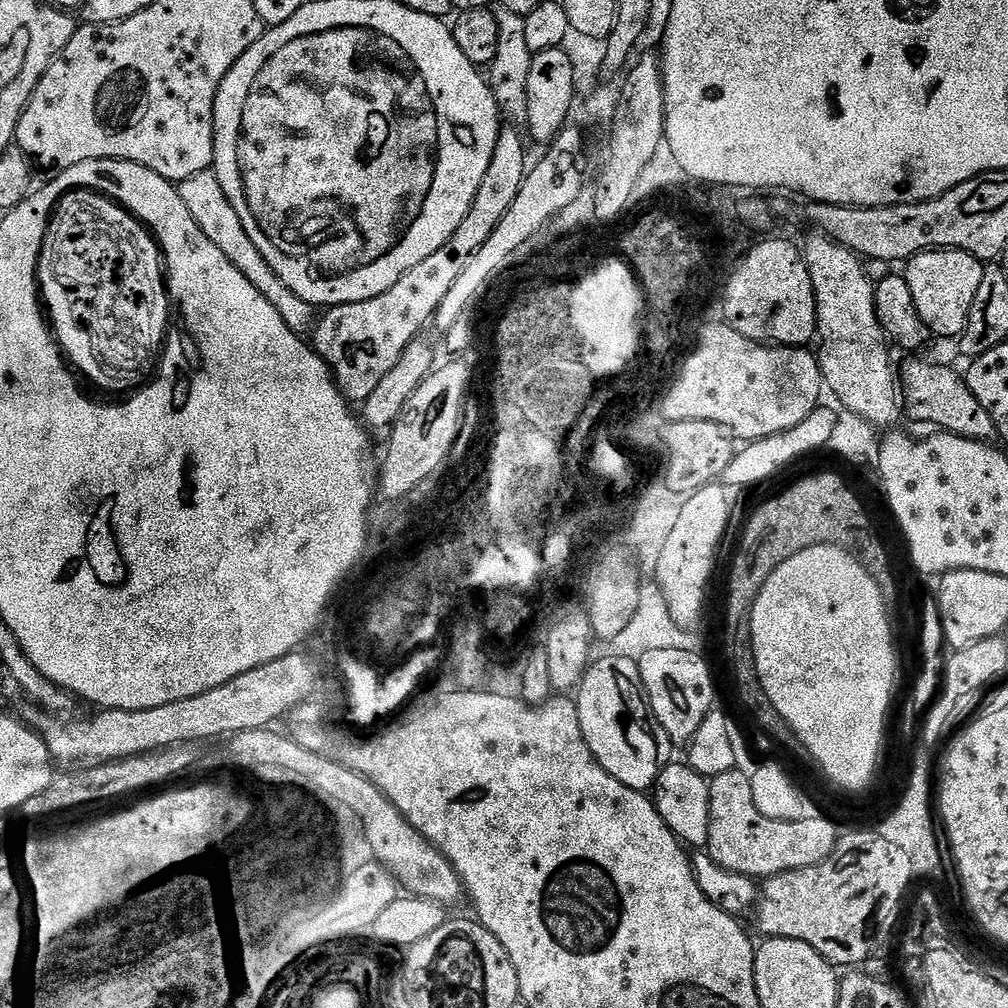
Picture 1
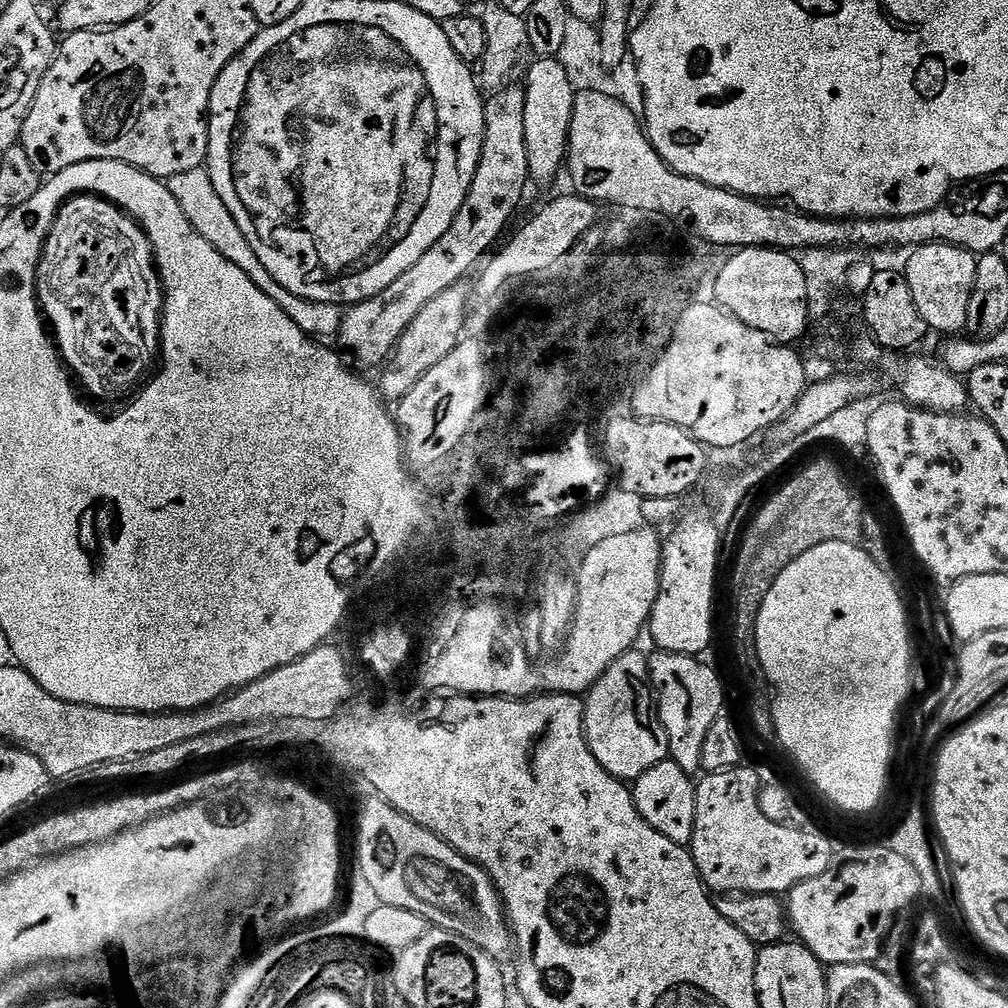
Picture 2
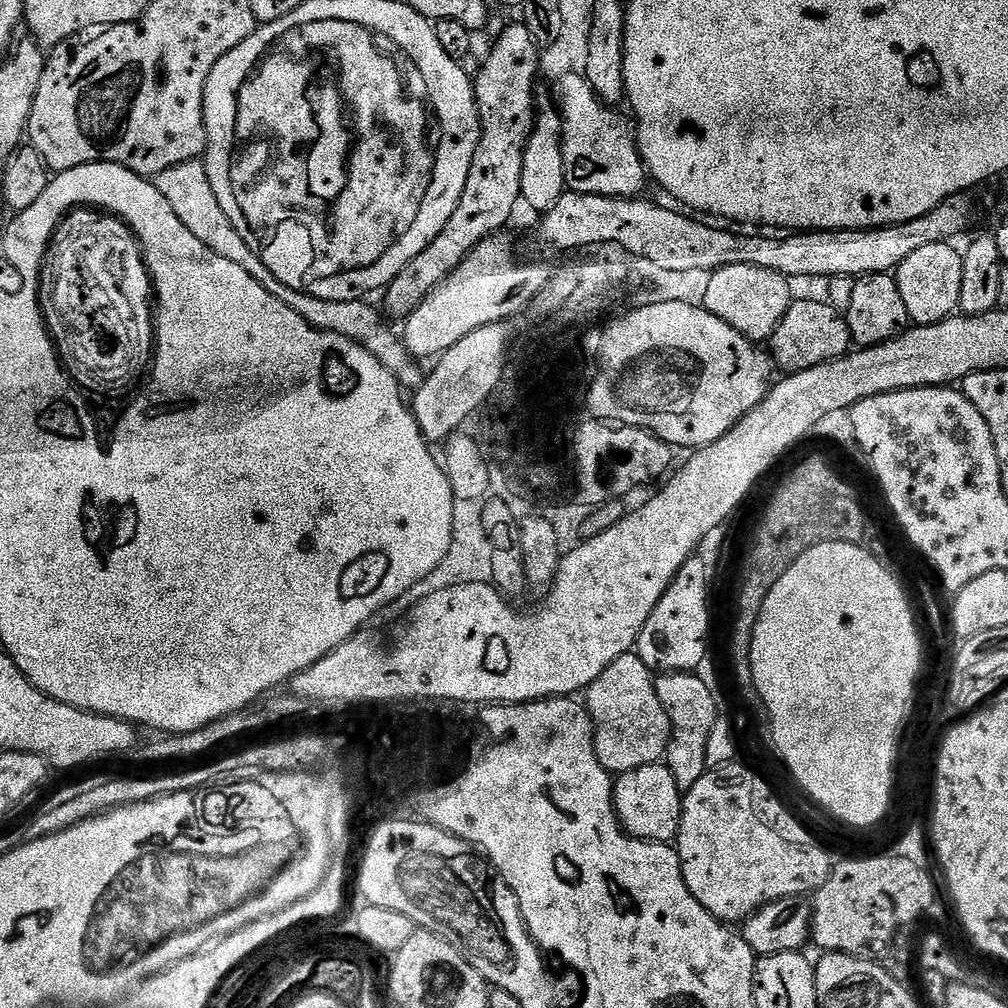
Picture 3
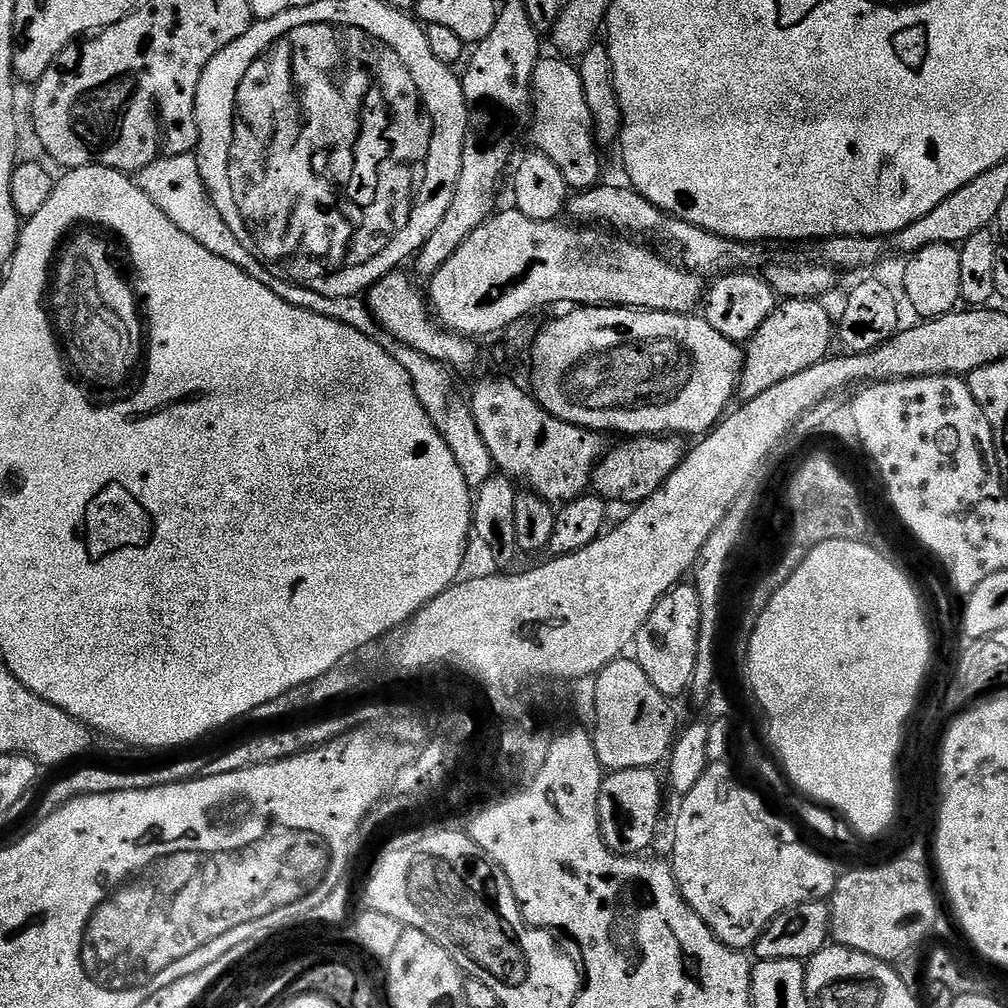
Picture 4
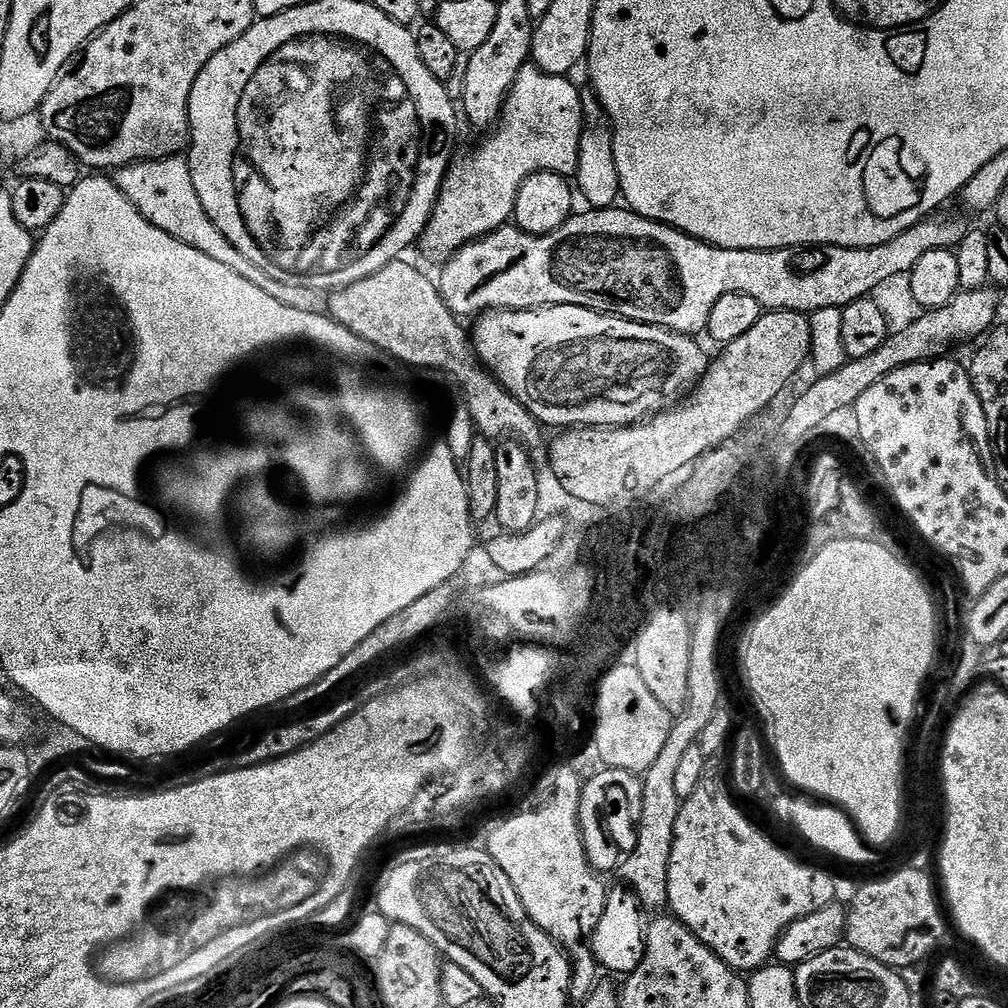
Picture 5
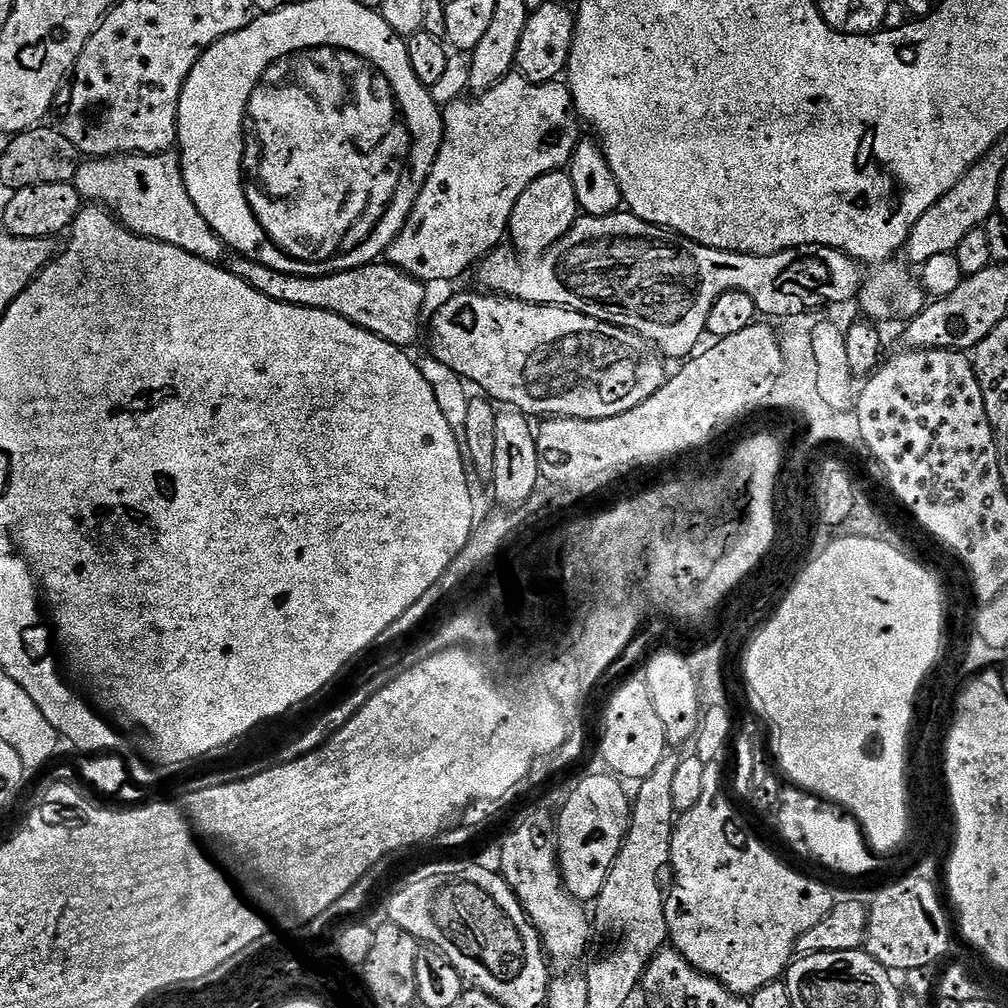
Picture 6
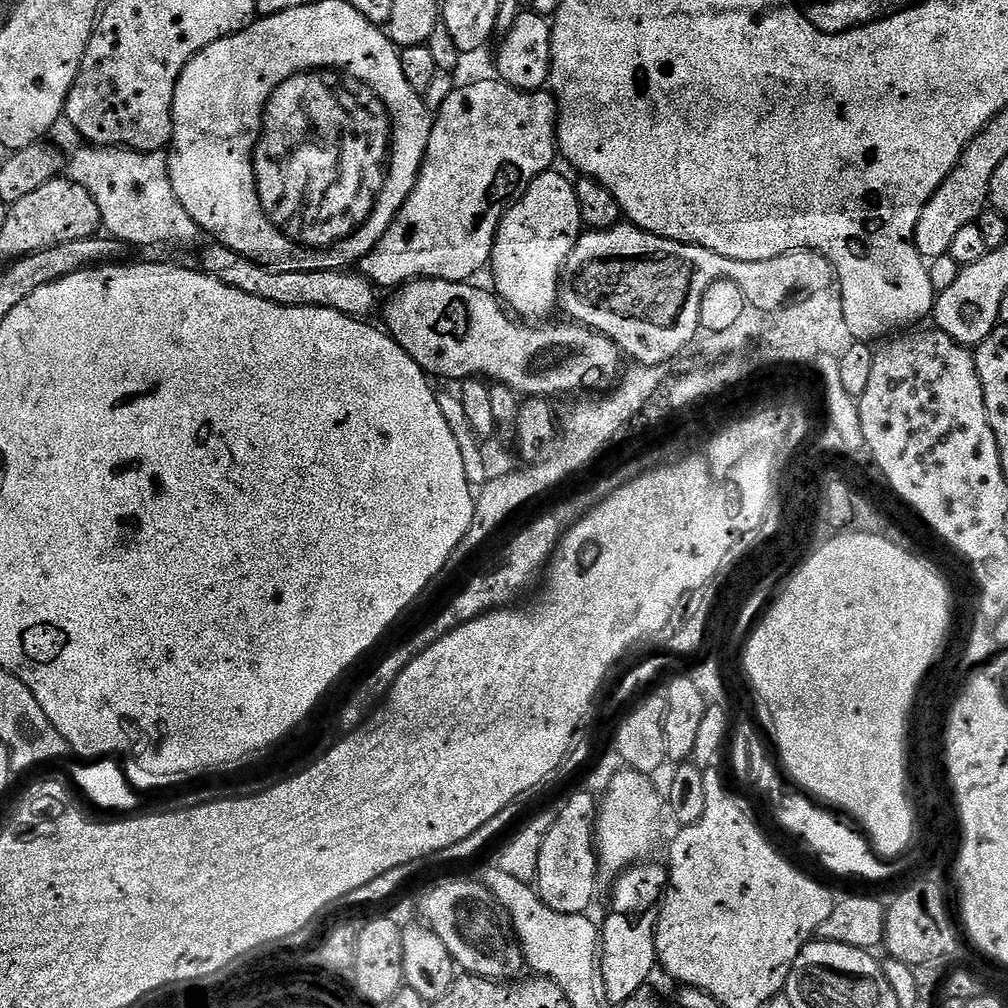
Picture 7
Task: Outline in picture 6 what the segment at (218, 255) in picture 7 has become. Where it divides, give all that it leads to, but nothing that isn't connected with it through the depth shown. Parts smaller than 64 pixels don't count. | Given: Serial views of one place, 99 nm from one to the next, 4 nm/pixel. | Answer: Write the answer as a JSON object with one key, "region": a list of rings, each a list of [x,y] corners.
{"region":[[[239,254],[233,255],[231,258],[233,260],[229,259],[226,264],[228,271],[245,280],[250,287],[258,290],[258,294],[266,294],[266,298],[270,298],[274,302],[282,302],[299,308],[333,312],[346,318],[350,323],[357,324],[359,328],[365,328],[366,331],[372,332],[378,338],[396,344],[402,349],[407,349],[408,344],[414,343],[420,336],[420,319],[424,316],[425,285],[410,274],[403,272],[401,268],[395,268],[393,264],[377,262],[354,270],[342,270],[325,276],[295,276],[294,274],[286,274],[282,270],[270,270],[270,266],[262,266],[256,260],[250,260]]]}

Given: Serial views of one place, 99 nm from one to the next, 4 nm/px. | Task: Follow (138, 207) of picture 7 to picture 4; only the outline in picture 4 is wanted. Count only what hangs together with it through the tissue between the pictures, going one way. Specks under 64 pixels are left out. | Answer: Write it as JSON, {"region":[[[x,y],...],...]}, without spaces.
{"region":[[[195,155],[164,156],[160,160],[150,162],[150,166],[146,166],[141,172],[135,173],[134,179],[142,194],[146,194],[146,198],[150,198],[150,202],[154,202],[154,206],[158,206],[158,210],[162,210],[162,214],[166,214],[166,218],[170,218],[170,222],[174,222],[174,226],[182,230],[182,234],[190,234],[190,238],[194,238],[198,246],[206,246],[210,254],[218,254],[218,258],[226,258],[226,262],[234,262],[238,270],[250,274],[250,278],[255,278],[262,286],[266,286],[266,290],[274,290],[274,294],[278,294],[282,302],[290,302],[290,306],[298,306],[302,310],[310,310],[334,322],[342,322],[367,336],[377,335],[376,320],[367,303],[360,296],[327,296],[318,294],[314,290],[306,290],[302,286],[291,284],[289,280],[278,278],[265,261],[250,254],[250,250],[246,250],[246,246],[242,246],[242,242],[234,238],[234,230],[226,226],[226,218],[218,214],[218,206],[214,206],[206,190]]]}

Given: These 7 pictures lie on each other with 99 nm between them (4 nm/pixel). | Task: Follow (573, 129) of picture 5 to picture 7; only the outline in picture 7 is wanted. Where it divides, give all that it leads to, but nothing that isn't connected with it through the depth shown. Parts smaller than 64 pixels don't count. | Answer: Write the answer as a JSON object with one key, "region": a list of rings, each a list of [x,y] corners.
{"region":[[[476,80],[456,88],[434,112],[430,146],[426,146],[420,173],[410,198],[398,210],[382,238],[360,259],[358,271],[377,289],[395,290],[410,280],[427,278],[463,284],[492,263],[492,251],[505,207],[515,201],[558,160],[558,109],[551,91],[523,92],[505,80]]]}

